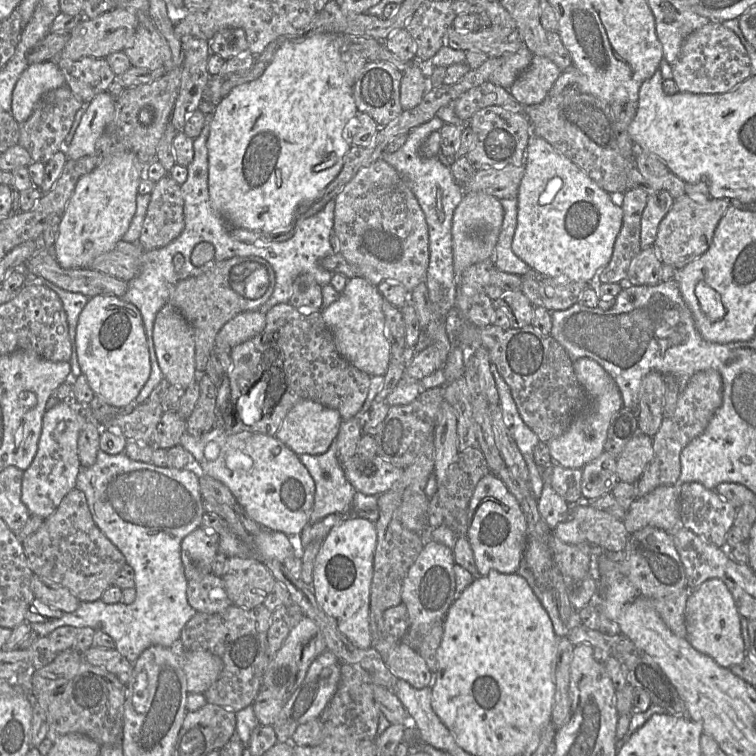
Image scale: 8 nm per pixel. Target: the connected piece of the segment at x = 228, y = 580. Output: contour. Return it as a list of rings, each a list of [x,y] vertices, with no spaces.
[[[230,557],[221,576],[232,605],[253,609],[263,605],[275,584],[269,569],[252,557]]]

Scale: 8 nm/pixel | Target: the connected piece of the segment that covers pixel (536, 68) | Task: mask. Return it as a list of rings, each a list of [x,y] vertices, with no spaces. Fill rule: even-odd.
[[[533,55],[530,65],[511,86],[510,94],[524,107],[539,104],[547,97],[560,73],[549,58]]]

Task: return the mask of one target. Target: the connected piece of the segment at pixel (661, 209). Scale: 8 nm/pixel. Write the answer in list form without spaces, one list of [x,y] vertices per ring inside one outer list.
[[[665,190],[648,195],[641,217],[640,244],[642,249],[654,246],[660,222],[673,203],[674,198]]]

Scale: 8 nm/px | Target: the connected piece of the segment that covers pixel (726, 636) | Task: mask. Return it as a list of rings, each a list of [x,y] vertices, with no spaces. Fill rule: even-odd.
[[[712,578],[690,590],[685,621],[688,642],[699,652],[711,657],[719,666],[730,669],[745,658],[740,614],[731,592],[722,580]]]

